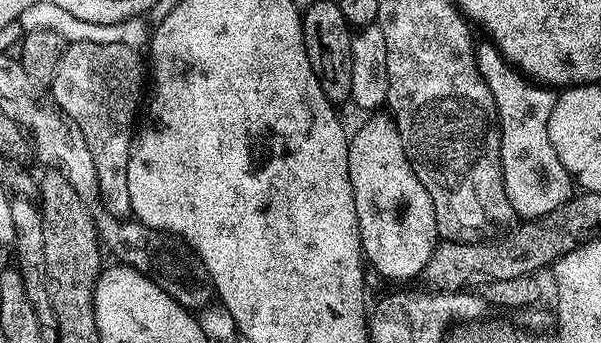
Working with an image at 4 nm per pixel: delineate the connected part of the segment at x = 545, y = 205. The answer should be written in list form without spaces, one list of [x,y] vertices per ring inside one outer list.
[[[476,44],[473,52],[475,66],[495,100],[499,115],[500,167],[505,195],[516,218],[538,219],[547,217],[566,203],[573,193],[573,178],[565,171],[553,143],[549,139],[547,120],[555,106],[556,94],[550,88],[524,75],[502,53],[498,45]]]

